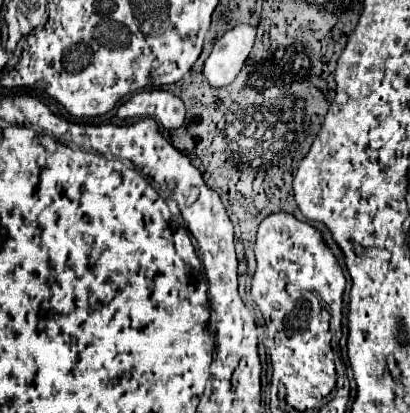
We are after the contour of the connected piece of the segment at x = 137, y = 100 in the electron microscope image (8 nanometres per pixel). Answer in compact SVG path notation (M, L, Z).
M165 89L139 91L119 105L117 117L119 119L151 117L159 121L165 129L177 129L185 121L185 107L177 95Z

